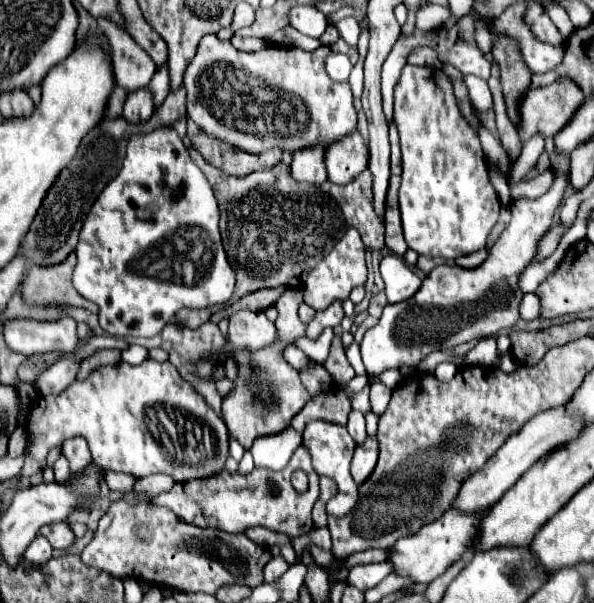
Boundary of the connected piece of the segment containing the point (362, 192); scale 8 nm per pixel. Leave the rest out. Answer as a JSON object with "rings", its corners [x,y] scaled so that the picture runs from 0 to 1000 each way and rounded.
{"rings":[[[320,247],[327,270],[357,303],[370,340],[370,386],[387,439],[401,456],[394,499],[407,489],[444,476],[508,476],[519,453],[539,430],[559,416],[562,403],[579,390],[582,373],[599,376],[616,413],[646,413],[646,363],[626,343],[626,287],[616,280],[593,303],[498,303],[488,290],[488,270],[458,280],[428,284],[414,294],[387,294],[347,270],[347,264]]]}

